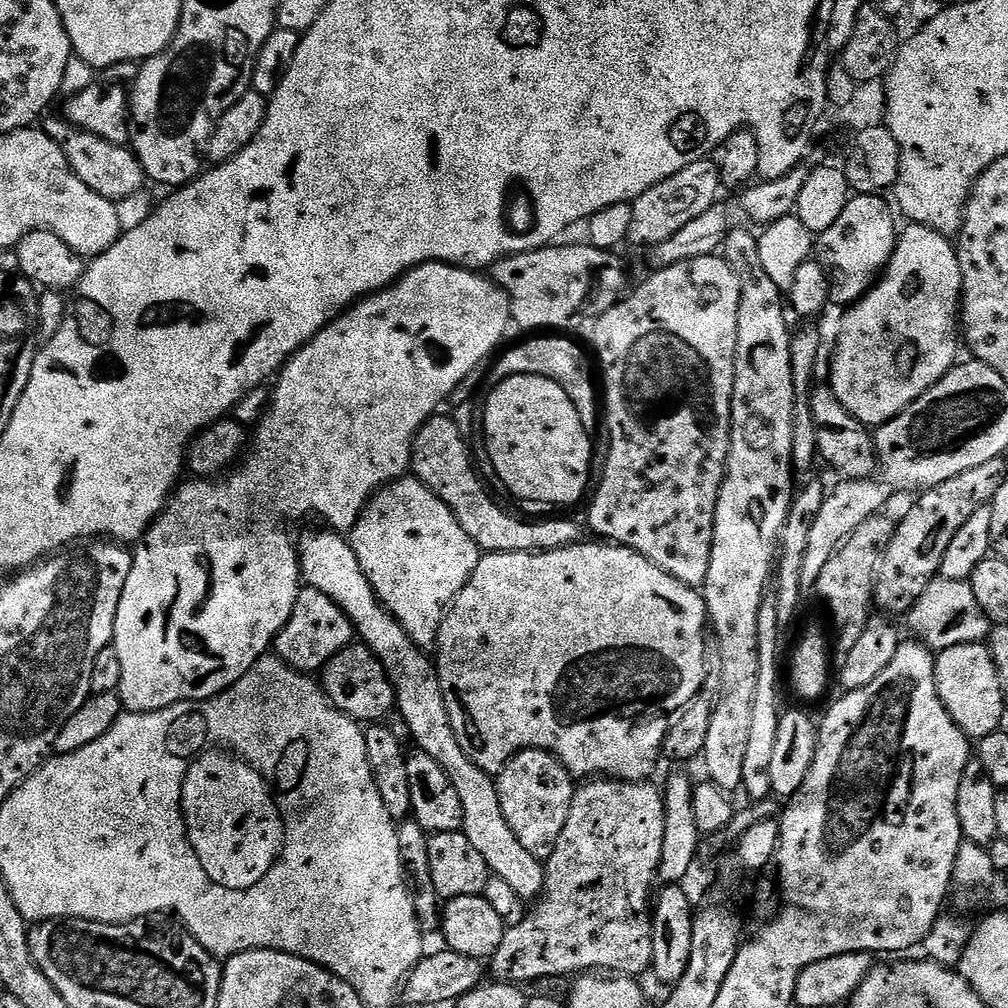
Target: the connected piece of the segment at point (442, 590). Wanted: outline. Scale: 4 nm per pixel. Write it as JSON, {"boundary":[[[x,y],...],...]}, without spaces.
{"boundary":[[[405,474],[399,480],[385,484],[377,491],[364,507],[358,522],[352,527],[350,543],[354,554],[358,554],[358,562],[375,590],[376,597],[395,620],[410,634],[410,638],[418,647],[425,650],[435,649],[440,624],[444,621],[444,613],[452,605],[453,600],[470,582],[474,570],[481,558],[480,547],[462,530],[458,518],[425,484],[411,474]]]}

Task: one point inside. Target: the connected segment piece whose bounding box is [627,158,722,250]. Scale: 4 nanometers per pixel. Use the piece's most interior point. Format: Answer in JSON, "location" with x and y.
{"location":[658,213]}

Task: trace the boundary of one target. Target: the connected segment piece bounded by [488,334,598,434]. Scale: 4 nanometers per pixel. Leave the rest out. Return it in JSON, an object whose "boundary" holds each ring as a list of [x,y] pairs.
{"boundary":[[[540,334],[537,340],[528,340],[525,344],[516,344],[509,352],[501,351],[495,357],[496,365],[488,372],[489,385],[495,386],[506,382],[506,378],[514,378],[515,376],[541,376],[542,378],[550,378],[554,382],[558,382],[558,386],[562,386],[562,390],[566,390],[566,394],[570,394],[570,402],[574,402],[574,410],[578,410],[578,414],[582,418],[582,426],[588,433],[595,433],[596,428],[596,392],[598,396],[598,384],[592,381],[592,372],[588,369],[588,360],[584,357],[584,352],[572,340],[567,340],[564,334]]]}

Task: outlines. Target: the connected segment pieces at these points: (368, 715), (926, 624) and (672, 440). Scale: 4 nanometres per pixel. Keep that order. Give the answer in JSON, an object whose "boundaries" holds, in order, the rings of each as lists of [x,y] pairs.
{"boundaries":[[[[353,642],[338,650],[338,654],[334,654],[334,658],[330,658],[330,662],[324,664],[323,676],[322,687],[328,695],[328,700],[351,720],[371,726],[377,722],[387,721],[387,716],[393,715],[396,692],[382,662],[378,662],[378,658],[364,644]]],[[[934,579],[918,598],[918,602],[907,613],[906,620],[913,628],[915,635],[933,650],[962,646],[963,644],[979,644],[987,641],[990,631],[988,615],[978,606],[978,598],[974,598],[971,583],[966,580]]],[[[720,254],[694,258],[690,262],[678,262],[674,266],[661,268],[651,274],[653,276],[649,280],[642,281],[636,289],[633,287],[614,307],[606,310],[606,314],[602,314],[594,321],[593,328],[596,329],[592,332],[592,344],[600,355],[600,368],[604,371],[602,392],[603,395],[604,392],[608,395],[608,436],[612,441],[608,444],[608,461],[604,464],[604,477],[601,478],[600,485],[596,488],[596,497],[588,508],[588,524],[600,535],[597,537],[642,554],[642,558],[654,562],[658,570],[666,570],[666,574],[678,578],[678,582],[700,590],[703,589],[706,570],[710,566],[710,550],[714,538],[714,510],[730,454],[740,287],[734,270],[726,266],[723,255]]]]}

